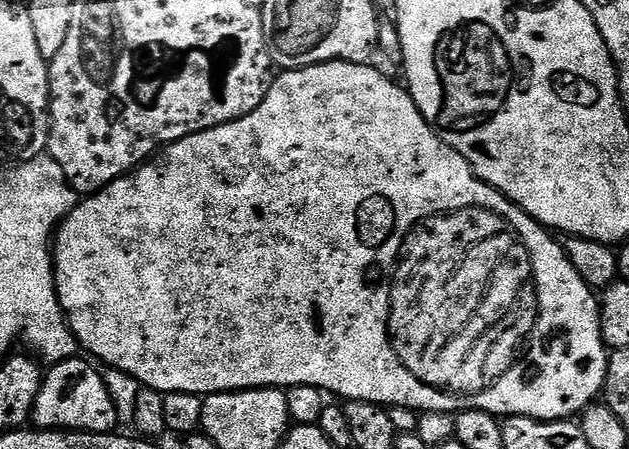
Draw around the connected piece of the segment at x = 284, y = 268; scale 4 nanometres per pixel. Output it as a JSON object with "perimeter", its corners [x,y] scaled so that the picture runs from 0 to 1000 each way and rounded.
{"perimeter":[[[517,136],[517,140],[515,140],[515,143],[514,143],[514,145],[491,145],[491,147],[490,147],[490,149],[483,149],[483,151],[482,151],[482,154],[458,154],[458,156],[453,156],[453,158],[448,158],[448,160],[444,160],[444,163],[442,163],[442,165],[440,165],[440,169],[437,169],[437,171],[436,171],[436,174],[434,174],[434,178],[431,178],[431,183],[429,183],[429,187],[428,187],[428,192],[426,192],[426,196],[424,196],[424,200],[423,200],[423,216],[421,216],[421,220],[418,220],[418,223],[417,223],[417,227],[415,227],[415,229],[413,229],[413,238],[407,238],[407,247],[401,247],[401,249],[399,249],[399,252],[396,252],[396,254],[394,254],[394,256],[388,256],[388,258],[386,258],[386,261],[383,261],[383,263],[382,263],[382,265],[375,265],[375,267],[374,267],[374,269],[364,269],[364,272],[362,272],[362,274],[356,274],[356,276],[355,276],[355,278],[345,278],[345,281],[343,281],[343,285],[340,285],[340,287],[326,287],[326,290],[324,290],[324,292],[318,292],[318,294],[316,294],[316,296],[307,296],[307,298],[305,298],[305,301],[299,301],[299,303],[297,303],[297,305],[294,305],[294,307],[293,307],[293,310],[286,310],[286,312],[285,312],[285,314],[278,314],[278,316],[277,316],[277,321],[273,321],[273,323],[266,323],[266,325],[262,325],[262,332],[261,332],[261,339],[259,339],[259,341],[258,341],[258,343],[256,343],[256,345],[251,345],[251,347],[246,347],[246,350],[245,350],[245,352],[243,352],[243,354],[240,354],[240,356],[237,356],[237,359],[234,359],[234,361],[231,361],[231,363],[227,363],[227,365],[224,365],[224,367],[221,367],[221,370],[219,370],[219,374],[218,374],[218,376],[215,376],[215,379],[213,379],[213,383],[211,383],[211,385],[208,385],[208,388],[205,388],[205,390],[202,390],[202,392],[199,392],[199,394],[186,394],[186,396],[184,396],[184,401],[183,401],[183,403],[181,403],[181,405],[178,405],[178,408],[176,408],[176,412],[170,412],[170,414],[169,414],[169,419],[165,419],[165,421],[161,421],[161,423],[159,423],[159,428],[157,428],[157,430],[146,430],[146,432],[141,432],[141,437],[138,437],[138,439],[137,439],[137,441],[135,441],[135,445],[132,445],[132,448],[130,448],[130,450],[129,450],[129,452],[126,452],[126,454],[122,454],[122,457],[119,457],[119,461],[118,461],[118,465],[116,465],[116,468],[114,468],[114,472],[111,472],[111,477],[108,477],[108,479],[107,479],[107,481],[105,481],[105,490],[103,490],[103,492],[100,492],[100,494],[99,494],[99,499],[97,499],[97,501],[94,501],[94,503],[92,503],[92,508],[91,508],[91,512],[89,512],[89,535],[87,535],[87,537],[86,537],[86,539],[84,539],[84,546],[83,546],[83,570],[84,570],[84,575],[86,575],[86,628],[87,628],[87,630],[89,630],[89,639],[91,639],[91,641],[92,641],[92,673],[95,673],[95,677],[97,677],[97,679],[99,679],[99,695],[100,695],[100,697],[103,697],[103,702],[105,702],[105,715],[107,715],[107,717],[108,717],[108,719],[110,719],[110,724],[111,724],[111,735],[114,735],[114,739],[118,739],[118,746],[119,746],[119,751],[122,751],[122,753],[124,753],[124,766],[126,766],[126,771],[129,771],[129,775],[130,775],[130,777],[132,777],[132,780],[135,780],[135,777],[138,777],[138,782],[140,782],[140,784],[143,784],[143,786],[145,786],[145,791],[143,791],[143,788],[141,788],[141,793],[143,793],[143,795],[145,795],[145,797],[149,797],[149,795],[157,795],[157,800],[159,800],[159,802],[162,802],[162,804],[164,804],[164,806],[162,806],[162,808],[161,808],[161,811],[162,811],[162,813],[164,813],[164,815],[169,815],[169,817],[173,817],[173,820],[178,820],[178,822],[189,822],[189,824],[191,824],[191,826],[197,826],[197,829],[200,829],[200,831],[202,831],[202,833],[203,833],[203,835],[207,835],[207,837],[213,837],[213,840],[215,840],[215,842],[216,842],[216,844],[218,844],[218,846],[219,846],[219,851],[221,851],[221,855],[223,855],[223,857],[224,857],[224,860],[226,860],[226,862],[231,862],[231,864],[234,864],[234,866],[245,866],[245,869],[248,869],[248,871],[250,871],[250,873],[251,873],[251,875],[256,875],[256,878],[259,878],[259,880],[262,880],[262,878],[266,878],[266,875],[312,875],[312,878],[316,878],[316,880],[332,880],[332,878],[335,878],[335,875],[383,875],[383,873],[385,873],[385,869],[388,869],[388,866],[426,866],[426,864],[431,864],[431,866],[447,866],[447,869],[450,869],[450,871],[453,871],[453,869],[458,869],[458,866],[463,866],[463,864],[464,864],[464,862],[477,862],[477,860],[479,860],[479,857],[482,857],[482,860],[483,860],[483,862],[502,862],[502,864],[504,864],[504,866],[509,866],[509,869],[512,869],[512,873],[514,873],[514,875],[517,875],[517,878],[520,878],[520,880],[529,880],[529,875],[533,875],[533,880],[534,880],[534,882],[537,882],[537,884],[544,884],[544,886],[537,886],[537,889],[542,889],[542,891],[544,891],[544,893],[545,893],[545,895],[552,895],[552,893],[577,893],[577,895],[579,895],[579,898],[591,898],[591,900],[593,900],[593,902],[606,902],[606,904],[609,904],[609,906],[630,906],[630,909],[649,909],[649,911],[657,911],[657,913],[660,913],[660,915],[663,915],[663,918],[665,918],[665,920],[666,920],[666,922],[672,922],[672,920],[709,920],[709,922],[717,922],[717,924],[727,924],[727,922],[730,922],[730,920],[733,920],[733,918],[734,918],[734,913],[736,913],[736,911],[755,911],[755,913],[757,913],[757,915],[769,915],[769,918],[771,918],[771,920],[781,920],[781,924],[784,924],[784,929],[789,929],[789,931],[793,931],[793,933],[803,933],[803,931],[808,931],[808,929],[844,929],[844,931],[846,931],[846,933],[852,933],[852,935],[854,935],[854,938],[897,938],[897,935],[901,935],[901,933],[906,933],[906,931],[911,931],[911,929],[913,929],[913,927],[914,927],[914,924],[919,924],[919,922],[924,922],[924,920],[925,920],[925,918],[927,918],[927,913],[930,913],[930,911],[932,911],[932,909],[933,909],[933,904],[936,904],[936,902],[938,902],[938,900],[940,900],[940,898],[944,898],[944,895],[949,895],[949,893],[951,893],[951,891],[952,891],[952,884],[954,884],[954,878],[955,878],[955,875],[957,875],[957,873],[959,873],[959,869],[962,869],[962,864],[963,864],[963,835],[965,835],[965,831],[968,831],[968,826],[970,826],[970,800],[968,800],[968,793],[967,793],[967,768],[965,768],[965,762],[962,762],[962,759],[959,759],[959,755],[957,755],[957,699],[955,699],[955,695],[954,695],[954,670],[952,670],[952,664],[951,664],[951,661],[949,661],[949,659],[948,659],[948,653],[946,653],[946,646],[943,646],[943,644],[940,644],[940,641],[938,641],[938,637],[936,637],[936,635],[933,635],[933,630],[932,630],[932,626],[930,626],[930,621],[927,621],[927,617],[925,617],[925,615],[922,615],[922,610],[919,610],[919,606],[917,606],[917,604],[916,604],[916,595],[914,595],[914,592],[913,592],[913,590],[911,590],[911,588],[909,588],[909,584],[908,584],[908,581],[906,581],[906,570],[903,570],[903,566],[900,566],[900,559],[898,559],[898,552],[895,552],[895,548],[893,548],[893,546],[892,546],[892,543],[889,543],[889,546],[886,546],[886,541],[884,541],[884,539],[881,539],[881,537],[879,537],[879,532],[878,532],[878,530],[874,530],[874,528],[879,528],[879,526],[876,526],[876,521],[874,521],[874,519],[873,519],[873,517],[870,517],[870,512],[868,512],[868,510],[866,510],[866,508],[863,508],[863,503],[860,503],[860,501],[857,501],[857,499],[855,499],[855,494],[854,494],[854,492],[851,492],[851,490],[849,490],[849,486],[847,486],[847,483],[843,483],[843,481],[841,481],[841,479],[839,479],[839,477],[838,477],[838,474],[836,474],[836,472],[835,472],[835,470],[831,470],[831,465],[828,465],[828,463],[825,463],[825,459],[824,459],[824,457],[819,457],[819,454],[817,454],[817,450],[814,450],[814,448],[809,448],[809,443],[808,443],[808,441],[804,441],[804,439],[803,439],[803,437],[801,437],[801,434],[800,434],[800,430],[797,430],[797,425],[795,425],[795,423],[793,423],[793,421],[785,421],[785,419],[784,419],[784,416],[781,416],[781,414],[779,414],[779,412],[777,412],[777,408],[776,408],[776,405],[773,405],[773,403],[766,403],[766,401],[763,401],[763,396],[760,396],[760,394],[758,394],[758,392],[757,392],[757,388],[754,388],[754,376],[752,376],[752,372],[749,372],[749,370],[747,370],[747,365],[744,365],[744,363],[742,363],[742,361],[741,361],[741,359],[739,359],[739,356],[738,356],[738,352],[734,352],[734,350],[733,350],[733,347],[731,347],[731,343],[728,343],[728,341],[727,341],[727,336],[723,336],[723,334],[722,334],[722,332],[719,332],[719,330],[715,330],[715,325],[714,325],[714,323],[711,323],[711,321],[709,321],[709,316],[707,316],[707,314],[704,314],[704,312],[703,312],[703,307],[701,307],[701,303],[700,303],[700,298],[698,298],[698,294],[696,294],[696,290],[695,290],[695,285],[692,285],[692,281],[687,281],[687,278],[684,278],[684,276],[682,276],[682,274],[680,274],[680,272],[679,272],[679,269],[677,269],[677,267],[676,267],[676,265],[674,265],[674,256],[672,256],[672,254],[671,254],[671,252],[669,252],[669,249],[668,249],[668,247],[666,247],[666,245],[665,245],[665,241],[663,241],[663,238],[661,238],[661,229],[660,229],[660,227],[658,227],[658,223],[655,223],[655,220],[653,220],[653,216],[652,216],[652,209],[650,209],[650,205],[647,205],[647,200],[645,200],[645,198],[644,198],[644,196],[641,196],[641,192],[639,192],[639,189],[638,189],[638,187],[634,187],[634,183],[633,183],[633,189],[634,189],[634,192],[633,192],[633,189],[631,189],[631,185],[630,185],[630,183],[626,183],[626,180],[618,180],[618,176],[617,176],[617,174],[614,174],[614,171],[612,171],[612,167],[610,167],[610,165],[607,165],[607,163],[606,163],[606,158],[604,158],[604,156],[601,156],[601,154],[593,154],[593,149],[591,149],[591,147],[593,147],[593,143],[588,143],[588,140],[577,140],[577,143],[574,143],[574,145],[568,145],[568,143],[566,143],[566,140],[560,140],[560,138],[558,138],[558,136]]]}

